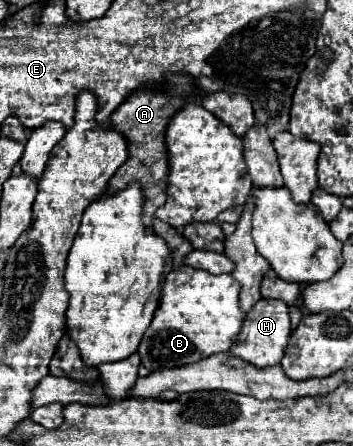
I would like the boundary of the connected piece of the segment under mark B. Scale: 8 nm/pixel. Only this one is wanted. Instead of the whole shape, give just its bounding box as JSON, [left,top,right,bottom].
[140,249,244,371]

